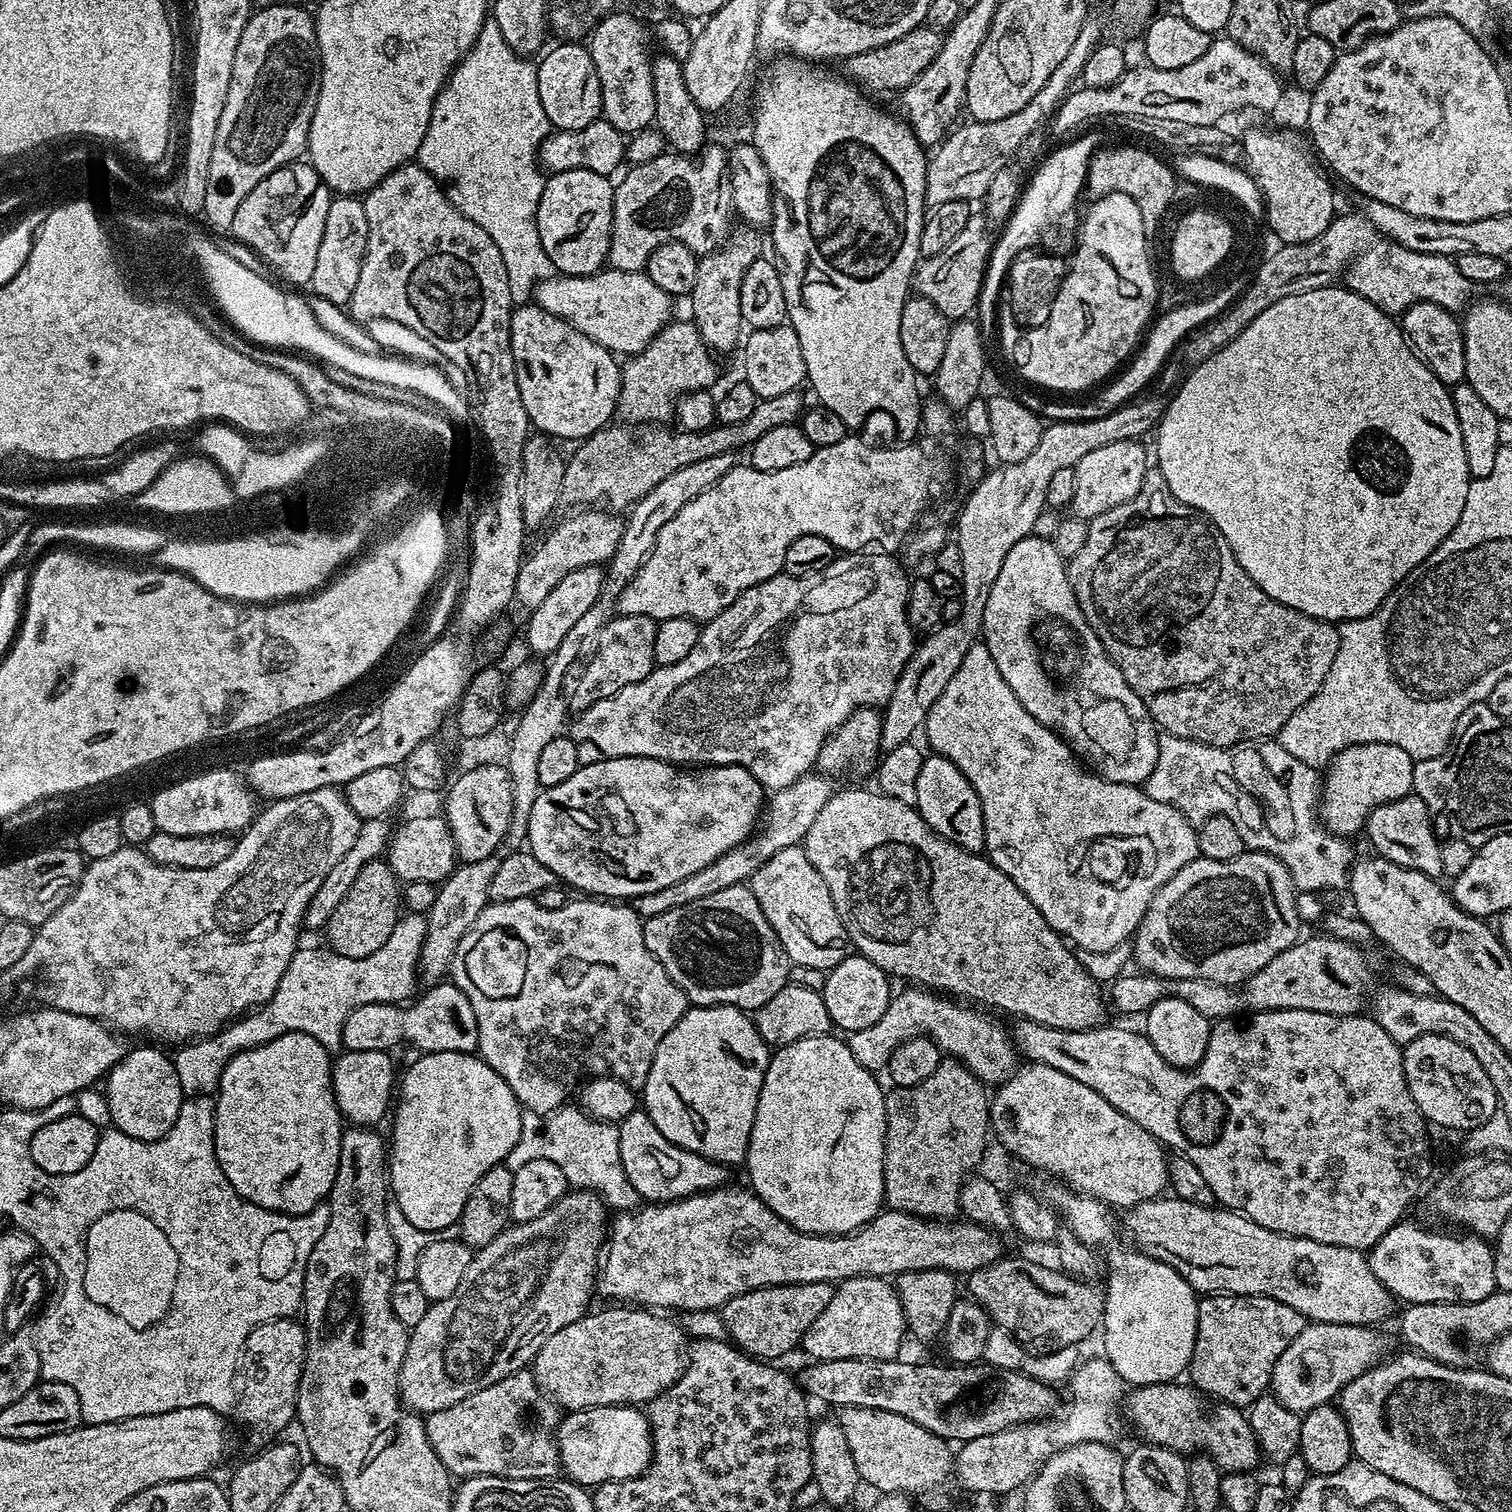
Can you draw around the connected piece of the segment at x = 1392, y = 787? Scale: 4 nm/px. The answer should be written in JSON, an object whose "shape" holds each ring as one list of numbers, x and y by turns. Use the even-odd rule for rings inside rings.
{"shape":[[1386,742,1350,744,1336,754,1323,773,1318,815,1332,835,1355,837,1355,832,1365,831,1370,813,1386,802,1409,795,1413,782,1414,761,1406,750,1402,750,1402,746]]}

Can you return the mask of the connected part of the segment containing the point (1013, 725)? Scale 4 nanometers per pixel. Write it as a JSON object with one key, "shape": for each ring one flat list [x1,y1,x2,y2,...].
{"shape":[[982,642,970,646,966,650,966,658,962,658,962,666,954,670,954,678,946,682,946,690,934,702,930,714,924,720,922,736,928,739,933,753,945,756,966,776,966,782,974,786,978,798,982,802,982,818,984,819,984,852,1002,874,1006,874,1038,906,1038,914,1046,918,1049,926,1082,951,1110,951,1119,944,1131,941,1135,937,1138,926,1148,909,1151,898,1148,888,1140,888,1140,892,1116,892,1116,888,1100,888,1095,878,1086,878,1083,875,1075,877,1071,874,1052,874,1046,878,1048,892,1040,892,1036,880,1026,880,1034,876,1028,860,1022,852,1022,846,1014,846,1014,842,1024,842,1024,824,1026,820,1038,820,1038,810,1054,808,1058,798,1076,798,1068,800,1066,804,1078,804,1080,808,1096,808,1100,812,1098,820,1092,824,1094,838,1099,838,1100,832,1148,832,1152,842,1160,851,1160,863,1167,869,1178,868,1188,864,1200,856,1200,847,1196,837,1197,829,1174,806,1166,802,1154,802,1143,787,1135,784,1115,784,1106,780,1095,771,1084,772,1085,765,1081,763,1075,752,1068,746,1066,740,1060,739,1051,728,1042,726,1018,698,1014,698,1014,690,1006,686,1006,678,998,670,990,650]]}

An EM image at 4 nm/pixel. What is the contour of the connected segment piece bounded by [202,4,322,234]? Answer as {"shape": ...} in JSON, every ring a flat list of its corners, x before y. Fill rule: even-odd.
{"shape":[[296,4,257,7,242,30,242,38,238,38,234,70,230,70,230,90,226,94,226,106,222,106,222,114,218,118,214,151,210,153,210,182,206,182,202,220,214,231,231,233,234,214,238,214,242,198,246,198,246,194,250,194,262,178,274,174,274,170,282,166,299,161,307,153,310,122,314,118,314,106,318,106,321,82,320,47,313,13]]}

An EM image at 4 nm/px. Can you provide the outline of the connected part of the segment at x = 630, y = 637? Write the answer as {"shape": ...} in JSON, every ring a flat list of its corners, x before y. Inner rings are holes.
{"shape":[[613,615,605,624,594,644,594,651,587,657,578,679,568,698,569,709,579,714,594,706,594,702,602,702,602,698,610,698,618,694,626,686,634,682,642,682,657,667,654,658,654,634,657,621,649,616]]}

